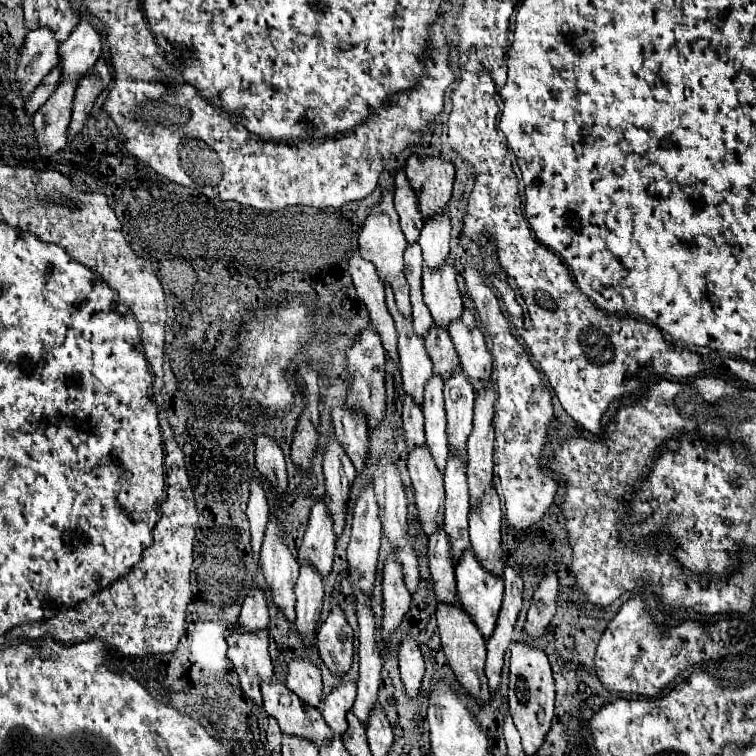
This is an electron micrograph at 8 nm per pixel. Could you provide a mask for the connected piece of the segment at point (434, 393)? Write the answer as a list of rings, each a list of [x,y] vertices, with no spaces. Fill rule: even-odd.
[[[432,374],[432,378],[426,382],[424,388],[424,418],[426,418],[426,444],[432,450],[434,462],[438,462],[438,468],[446,466],[448,456],[448,438],[446,438],[446,410],[444,410],[444,398],[442,398],[442,376]]]

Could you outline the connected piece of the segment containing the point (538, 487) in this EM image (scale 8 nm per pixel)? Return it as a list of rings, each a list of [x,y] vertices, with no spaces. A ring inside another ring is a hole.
[[[472,264],[466,266],[464,280],[468,294],[474,300],[480,322],[492,336],[492,356],[496,364],[492,378],[498,392],[494,412],[494,486],[504,500],[506,522],[518,530],[526,530],[544,516],[544,512],[552,506],[558,490],[558,482],[542,458],[542,448],[548,438],[548,426],[554,420],[552,396],[550,390],[542,384],[540,372],[532,366],[530,356],[512,336],[510,324],[500,310],[496,294],[484,284],[480,272]]]

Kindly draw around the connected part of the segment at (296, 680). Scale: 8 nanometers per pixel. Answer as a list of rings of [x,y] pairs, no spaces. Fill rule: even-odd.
[[[296,656],[290,662],[286,684],[290,690],[294,690],[294,694],[302,698],[302,702],[314,704],[316,708],[320,706],[320,696],[322,696],[320,668],[310,658]]]

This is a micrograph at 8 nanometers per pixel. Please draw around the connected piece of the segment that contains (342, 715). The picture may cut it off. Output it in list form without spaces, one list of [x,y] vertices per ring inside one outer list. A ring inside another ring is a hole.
[[[340,682],[332,688],[332,692],[324,698],[324,706],[322,706],[322,716],[326,720],[326,724],[338,732],[344,734],[348,724],[346,724],[346,712],[352,708],[356,698],[356,682]]]

